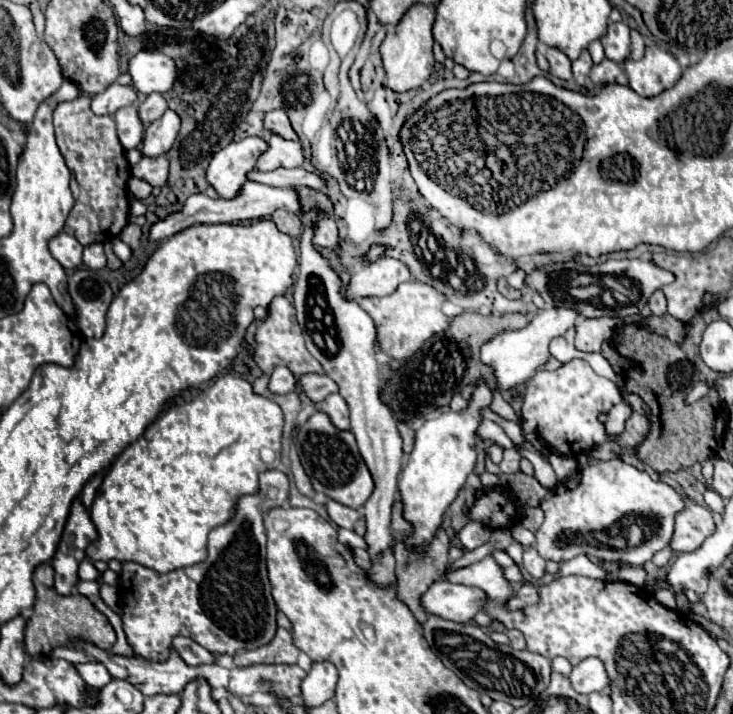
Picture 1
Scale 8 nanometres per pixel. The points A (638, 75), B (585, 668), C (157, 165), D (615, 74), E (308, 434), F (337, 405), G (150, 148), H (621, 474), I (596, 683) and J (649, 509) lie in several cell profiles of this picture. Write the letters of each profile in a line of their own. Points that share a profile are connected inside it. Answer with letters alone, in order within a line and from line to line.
A
B I
C
D
E
F
G
H J

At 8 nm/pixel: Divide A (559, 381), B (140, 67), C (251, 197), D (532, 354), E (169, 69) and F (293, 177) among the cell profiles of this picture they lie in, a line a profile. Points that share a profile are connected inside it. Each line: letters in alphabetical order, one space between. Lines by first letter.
A
B E
C
D
F

